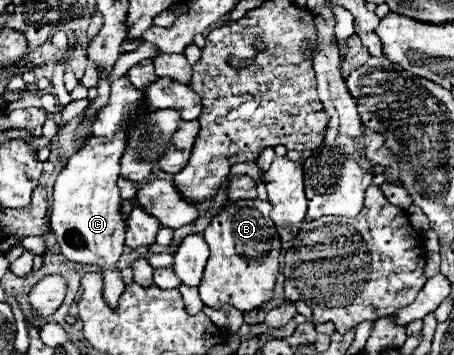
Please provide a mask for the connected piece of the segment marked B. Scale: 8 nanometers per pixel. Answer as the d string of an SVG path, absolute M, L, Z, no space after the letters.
M243 200L213 216L209 226L203 230L203 238L211 248L199 286L199 296L205 306L221 308L223 304L231 304L241 312L251 312L273 300L273 288L279 274L281 240L269 212L271 204L265 200Z

